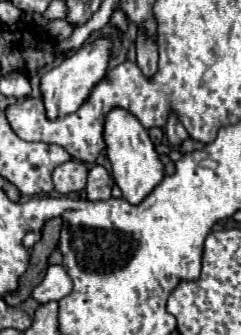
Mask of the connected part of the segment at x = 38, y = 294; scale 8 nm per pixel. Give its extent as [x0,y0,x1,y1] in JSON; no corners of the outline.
[32,265,72,303]

